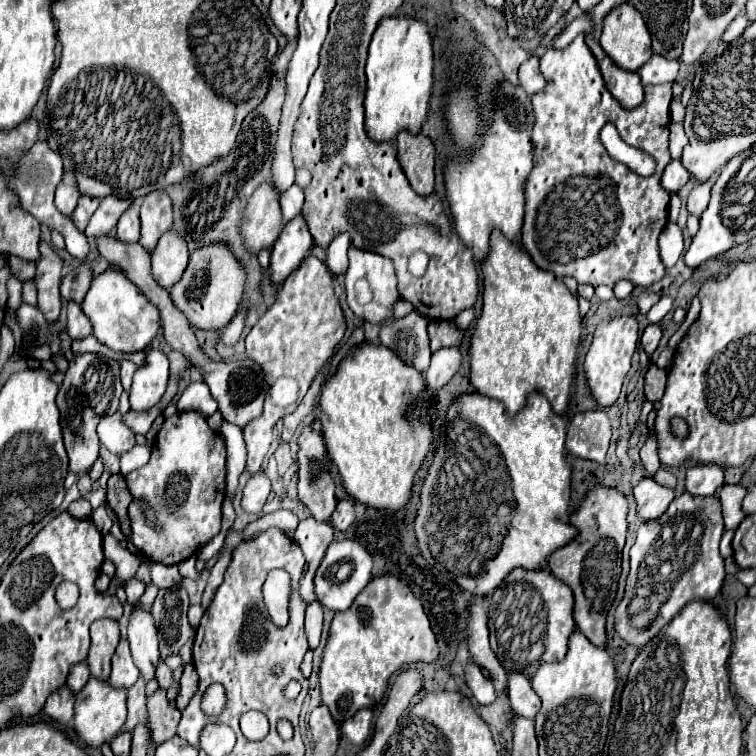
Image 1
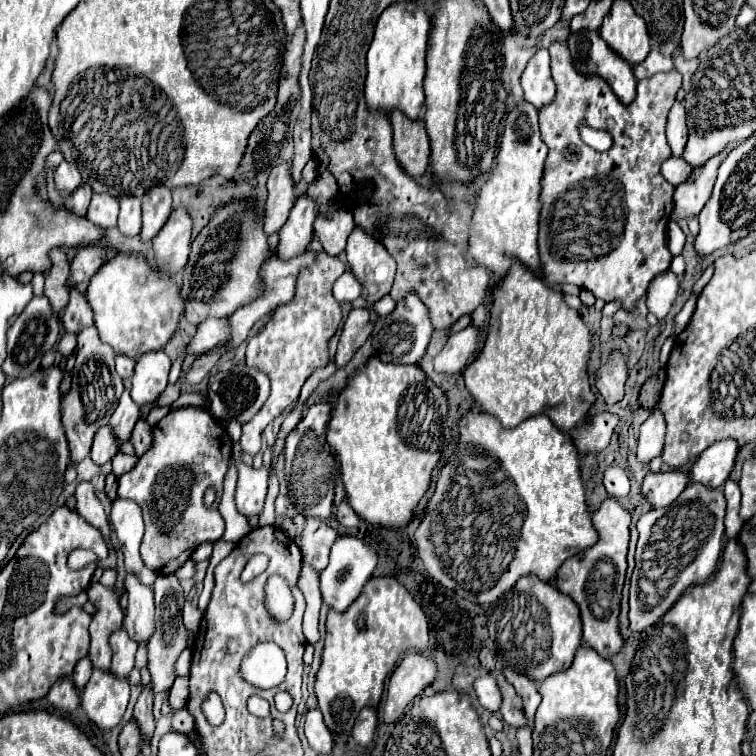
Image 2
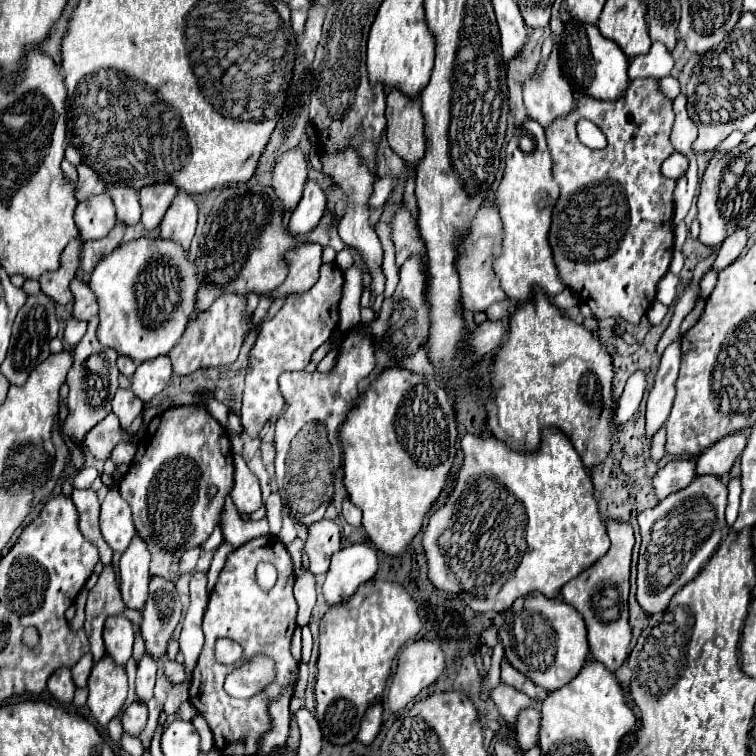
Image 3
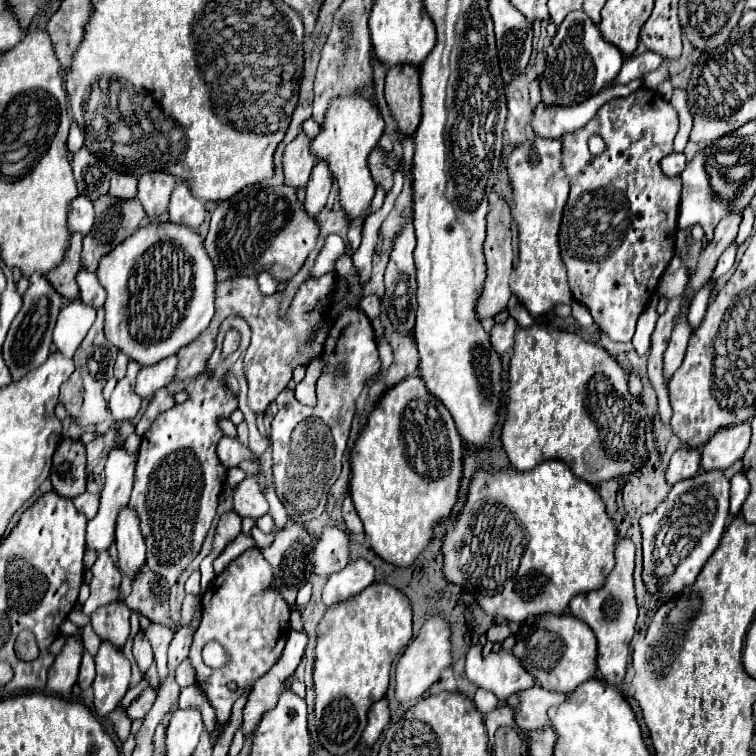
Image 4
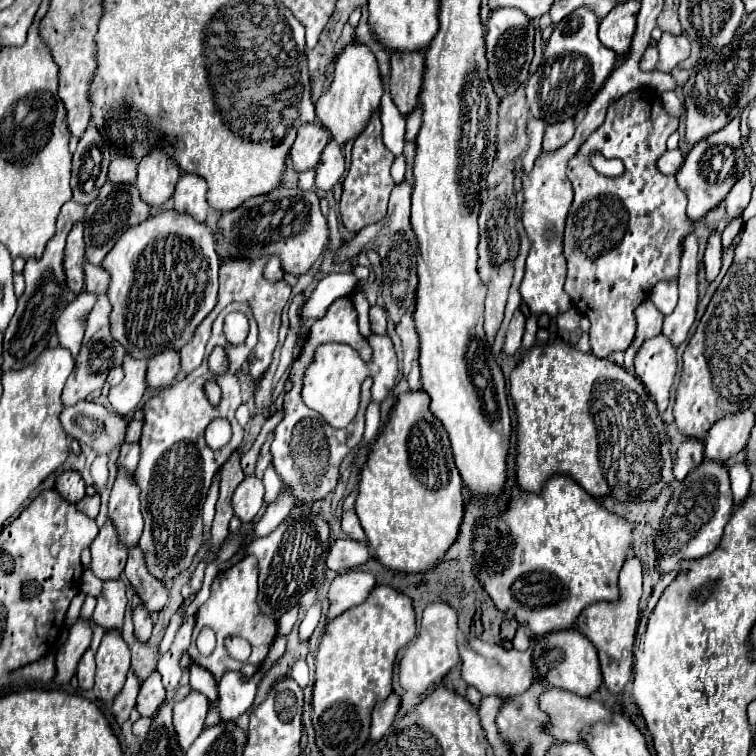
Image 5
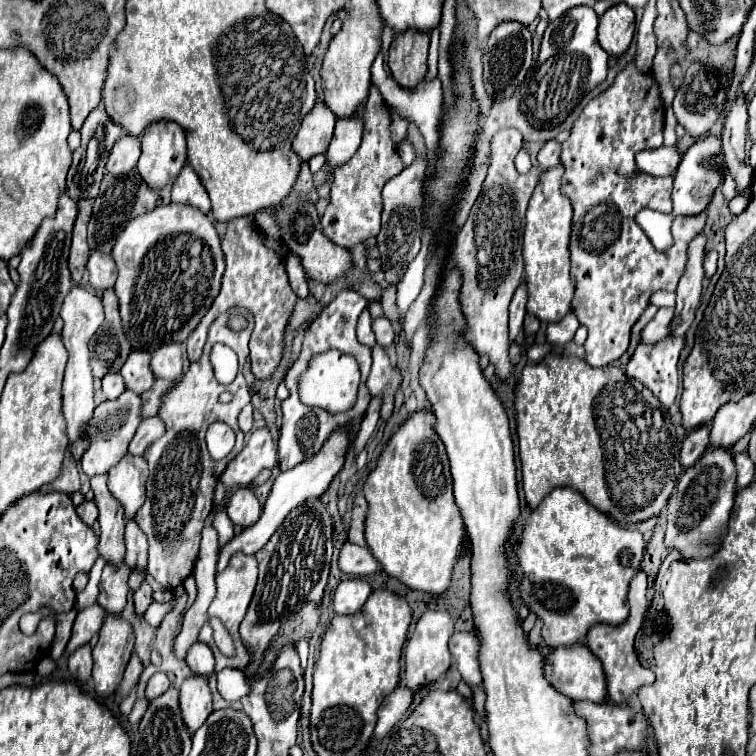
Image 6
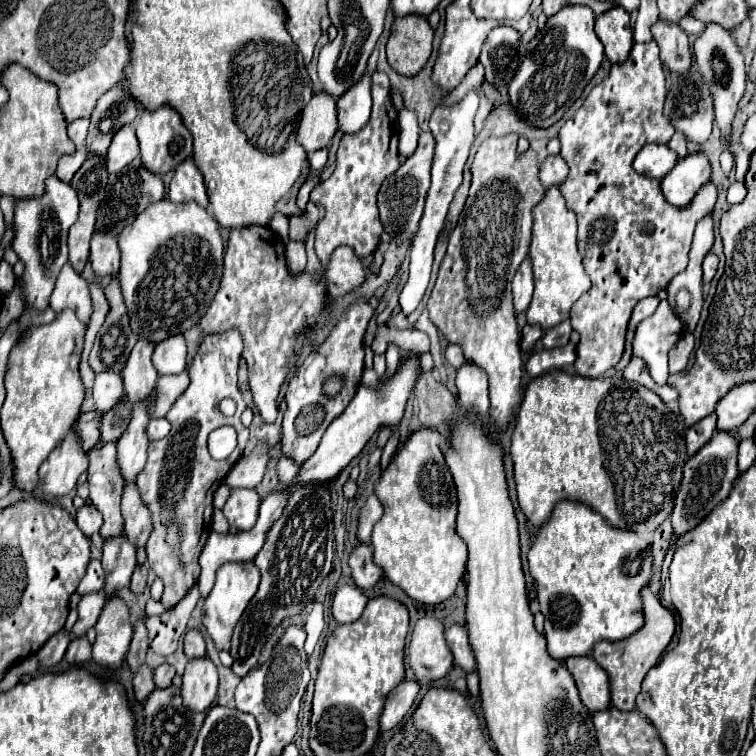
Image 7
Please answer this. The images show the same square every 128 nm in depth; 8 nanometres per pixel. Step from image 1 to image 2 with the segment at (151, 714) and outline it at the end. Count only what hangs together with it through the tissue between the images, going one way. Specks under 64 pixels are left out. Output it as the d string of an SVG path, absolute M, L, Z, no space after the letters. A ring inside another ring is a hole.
M160 574L154 584L156 594L156 632L148 642L148 670L150 670L152 692L164 692L174 682L174 662L180 652L188 646L190 632L182 622L182 608L184 608L184 592L180 580L174 574ZM186 707L173 712L171 728L174 732L182 732L182 734L188 734L188 732L193 731L194 717L190 714Z

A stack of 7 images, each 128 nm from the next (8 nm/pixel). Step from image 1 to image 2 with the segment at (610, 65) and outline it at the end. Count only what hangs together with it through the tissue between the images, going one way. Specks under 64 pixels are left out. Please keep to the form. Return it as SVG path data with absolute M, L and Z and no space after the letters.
M574 32L568 38L568 46L580 62L580 68L584 72L594 72L602 76L624 104L630 104L636 98L636 78L632 66L624 62L618 54L614 54L598 32Z

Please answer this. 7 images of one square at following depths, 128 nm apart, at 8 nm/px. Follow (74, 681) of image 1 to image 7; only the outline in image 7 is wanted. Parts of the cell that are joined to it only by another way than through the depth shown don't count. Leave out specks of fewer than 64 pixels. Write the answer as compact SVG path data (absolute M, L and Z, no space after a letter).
M86 636L82 638L72 638L68 650L66 650L66 656L64 656L70 664L84 664L92 658L92 646L88 642Z

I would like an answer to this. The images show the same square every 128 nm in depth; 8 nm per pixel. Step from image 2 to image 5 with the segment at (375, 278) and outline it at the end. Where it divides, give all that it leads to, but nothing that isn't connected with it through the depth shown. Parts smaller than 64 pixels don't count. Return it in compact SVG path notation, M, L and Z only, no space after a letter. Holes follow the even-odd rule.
M354 42L338 56L334 82L330 90L316 102L316 124L330 132L330 140L334 140L340 146L346 146L366 130L372 112L380 106L380 98L382 80L376 58L368 46ZM370 306L370 326L376 334L386 334L386 312L380 306Z

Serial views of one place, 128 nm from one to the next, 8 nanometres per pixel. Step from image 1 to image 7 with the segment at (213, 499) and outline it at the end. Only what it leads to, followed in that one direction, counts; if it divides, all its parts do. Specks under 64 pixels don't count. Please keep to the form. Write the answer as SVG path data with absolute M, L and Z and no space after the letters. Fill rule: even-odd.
M238 328L224 330L220 334L210 334L202 340L194 362L188 368L190 386L186 392L172 404L166 418L172 424L172 430L166 438L158 442L150 442L148 446L148 462L140 478L136 480L140 498L144 506L152 514L152 532L146 544L148 566L156 572L156 576L164 582L164 596L162 604L174 606L178 604L186 592L196 584L200 576L200 552L212 532L212 494L224 482L228 470L242 458L246 442L248 442L248 428L242 426L240 414L246 408L242 392L238 388L238 362L242 354L242 334ZM232 396L238 402L234 416L224 416L218 410L222 398ZM220 426L234 426L238 432L238 446L226 460L214 460L208 454L206 438L214 428ZM178 522L180 524L180 550L176 552L166 544L166 524Z

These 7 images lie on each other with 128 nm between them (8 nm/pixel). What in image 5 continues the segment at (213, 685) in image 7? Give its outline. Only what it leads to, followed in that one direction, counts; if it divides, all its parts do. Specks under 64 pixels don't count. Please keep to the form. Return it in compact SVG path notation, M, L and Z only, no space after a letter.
M192 692L188 698L174 704L174 730L182 752L186 752L204 730L206 714L208 698L200 692Z

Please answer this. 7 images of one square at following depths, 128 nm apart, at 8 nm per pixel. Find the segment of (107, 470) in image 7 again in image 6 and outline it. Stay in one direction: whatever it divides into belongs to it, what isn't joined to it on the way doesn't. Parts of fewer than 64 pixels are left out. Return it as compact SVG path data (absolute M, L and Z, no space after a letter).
M92 476L92 492L94 502L100 510L98 522L100 522L100 542L98 542L98 554L108 564L122 564L124 562L124 508L118 504L114 496L110 496L108 490L108 476Z

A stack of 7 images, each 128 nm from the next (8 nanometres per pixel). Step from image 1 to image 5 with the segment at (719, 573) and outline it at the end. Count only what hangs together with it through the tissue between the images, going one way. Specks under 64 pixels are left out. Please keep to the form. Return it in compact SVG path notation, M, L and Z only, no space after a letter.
M704 460L698 468L694 468L682 480L678 494L674 484L672 498L654 532L660 572L662 574L672 572L680 560L698 560L702 556L712 554L720 544L724 526L730 520L732 508L734 508L734 502L732 502L730 478L728 478L728 468L724 464Z

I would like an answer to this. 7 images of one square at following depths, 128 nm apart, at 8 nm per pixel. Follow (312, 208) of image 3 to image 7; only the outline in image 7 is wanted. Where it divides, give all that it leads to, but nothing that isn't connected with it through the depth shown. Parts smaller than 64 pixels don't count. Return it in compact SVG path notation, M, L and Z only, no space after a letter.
M364 74L360 84L354 84L340 100L338 100L338 132L342 136L360 132L370 120L370 74Z

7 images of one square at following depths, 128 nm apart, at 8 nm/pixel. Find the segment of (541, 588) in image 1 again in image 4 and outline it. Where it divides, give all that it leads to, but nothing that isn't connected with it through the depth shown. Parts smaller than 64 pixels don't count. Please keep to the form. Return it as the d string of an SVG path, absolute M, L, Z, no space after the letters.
M564 612L564 614L544 614L544 616L528 616L516 636L516 644L512 648L512 654L520 660L520 664L526 668L528 674L534 676L534 680L552 692L572 692L576 688L576 684L582 684L584 680L592 678L596 674L596 638L594 632L588 628L588 624L584 624L580 618Z

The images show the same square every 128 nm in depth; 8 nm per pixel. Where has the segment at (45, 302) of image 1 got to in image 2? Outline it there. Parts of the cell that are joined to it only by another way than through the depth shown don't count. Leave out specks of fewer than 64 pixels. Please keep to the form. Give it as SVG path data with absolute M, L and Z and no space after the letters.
M54 248L50 252L50 260L52 260L52 266L46 272L44 296L50 300L50 308L54 312L60 312L68 304L66 280L70 276L70 262L60 248Z

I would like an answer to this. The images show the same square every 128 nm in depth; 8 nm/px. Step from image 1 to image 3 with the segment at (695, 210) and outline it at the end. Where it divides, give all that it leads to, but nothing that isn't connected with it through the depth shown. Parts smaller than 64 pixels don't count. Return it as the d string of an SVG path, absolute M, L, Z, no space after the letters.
M733 132L730 136L728 136L728 138L726 138L726 140L724 140L724 142L722 142L722 144L720 144L720 146L718 146L718 148L716 148L716 150L714 150L714 152L724 152L724 154L726 154L728 150L734 150L734 148L742 142L743 137L744 133L742 132Z

